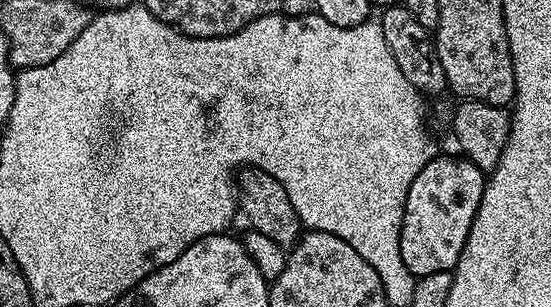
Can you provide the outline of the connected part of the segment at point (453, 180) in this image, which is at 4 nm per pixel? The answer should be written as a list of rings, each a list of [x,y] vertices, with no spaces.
[[[436,156],[425,164],[425,168],[421,168],[421,172],[417,172],[417,180],[409,184],[409,196],[405,200],[405,212],[401,220],[401,260],[405,260],[405,268],[409,268],[409,272],[414,274],[416,279],[433,276],[433,272],[454,271],[465,248],[465,240],[469,236],[473,220],[477,216],[484,185],[484,171],[462,156]]]

